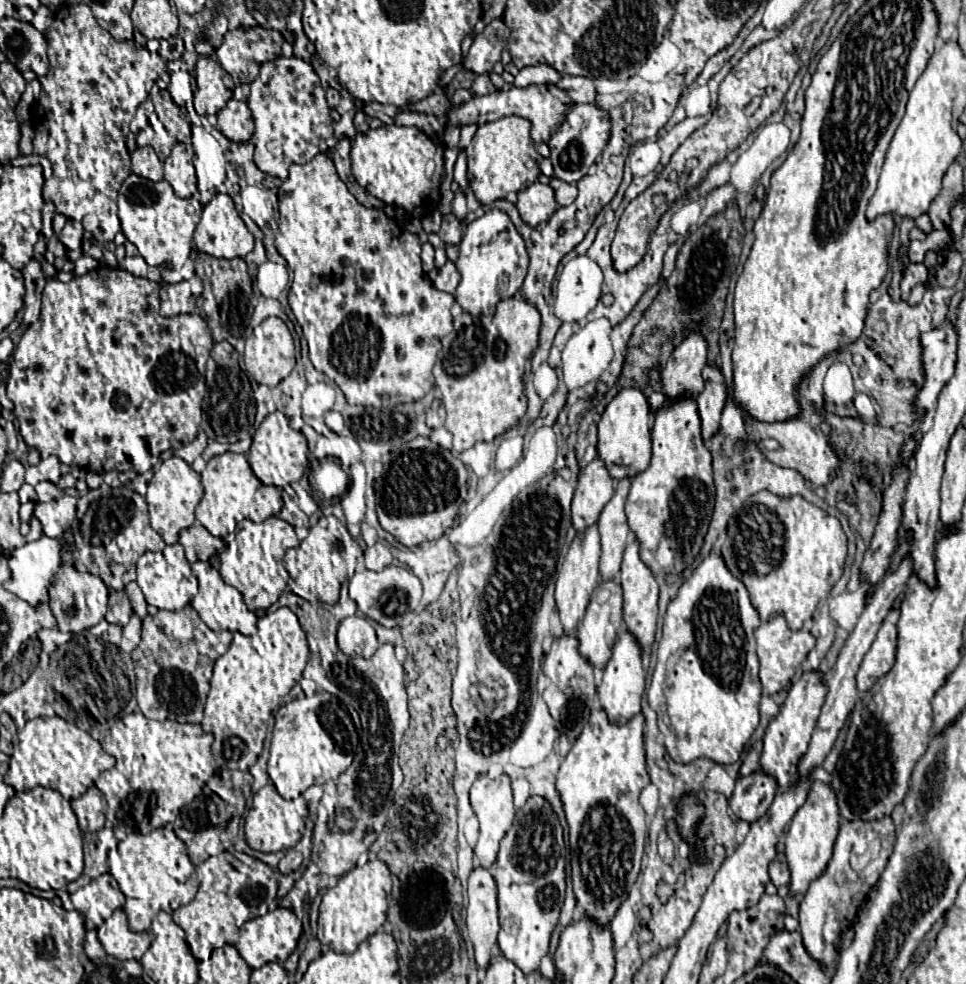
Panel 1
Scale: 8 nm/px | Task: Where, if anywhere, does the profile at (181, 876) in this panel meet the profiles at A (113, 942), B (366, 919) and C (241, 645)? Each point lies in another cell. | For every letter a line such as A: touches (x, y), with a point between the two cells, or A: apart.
A: touches (127, 920)
B: apart
C: apart

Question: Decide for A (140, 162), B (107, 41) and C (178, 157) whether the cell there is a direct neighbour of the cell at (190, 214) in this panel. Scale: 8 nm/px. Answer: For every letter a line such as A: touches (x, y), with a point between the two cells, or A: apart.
A: touches (147, 178)
B: touches (117, 202)
C: touches (175, 192)

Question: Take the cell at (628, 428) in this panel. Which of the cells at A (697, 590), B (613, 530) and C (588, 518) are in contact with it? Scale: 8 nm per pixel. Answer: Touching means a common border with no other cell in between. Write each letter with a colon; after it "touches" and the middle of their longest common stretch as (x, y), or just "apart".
A: apart
B: touches (624, 476)
C: touches (606, 467)

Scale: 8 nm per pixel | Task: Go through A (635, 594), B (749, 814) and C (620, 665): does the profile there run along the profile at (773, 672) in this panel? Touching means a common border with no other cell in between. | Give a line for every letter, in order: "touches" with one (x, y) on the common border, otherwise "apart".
A: apart
B: apart
C: apart

